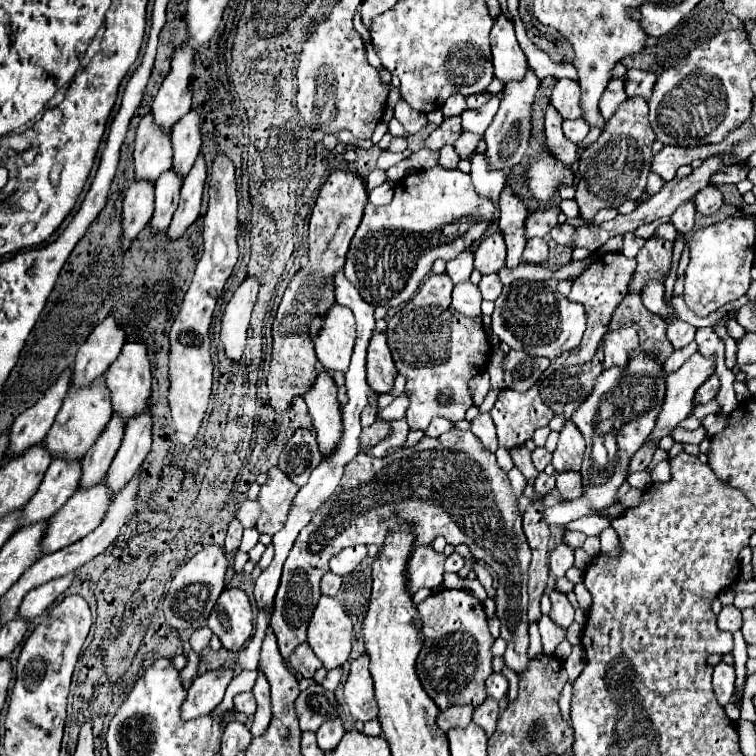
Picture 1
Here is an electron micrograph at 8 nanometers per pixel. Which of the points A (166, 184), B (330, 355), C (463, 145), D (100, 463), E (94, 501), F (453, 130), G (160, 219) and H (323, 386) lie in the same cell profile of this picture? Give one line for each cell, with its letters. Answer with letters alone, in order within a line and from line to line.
A G
B
C
D
E
F
H

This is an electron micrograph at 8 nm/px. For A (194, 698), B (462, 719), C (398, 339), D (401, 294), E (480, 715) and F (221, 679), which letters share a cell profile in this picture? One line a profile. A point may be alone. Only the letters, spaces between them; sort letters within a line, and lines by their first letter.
A F
B
C
D
E

